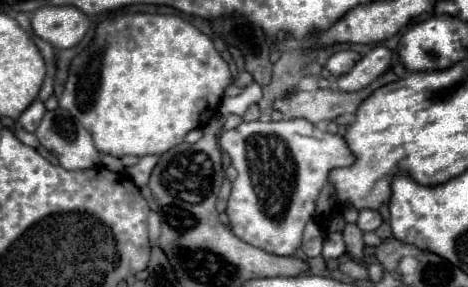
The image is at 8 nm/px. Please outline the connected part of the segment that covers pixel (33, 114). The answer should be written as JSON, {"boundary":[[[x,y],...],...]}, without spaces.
{"boundary":[[[35,101],[21,117],[19,117],[19,123],[27,129],[27,131],[35,131],[35,127],[41,123],[43,119],[43,113],[45,113],[45,105],[41,101]]]}

